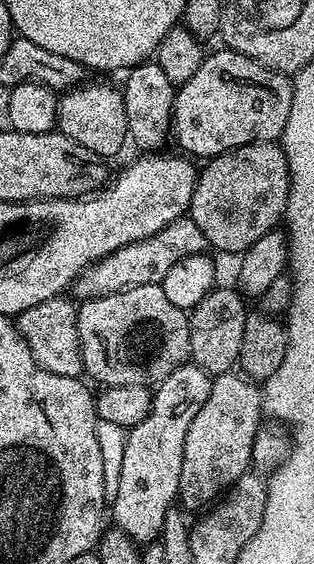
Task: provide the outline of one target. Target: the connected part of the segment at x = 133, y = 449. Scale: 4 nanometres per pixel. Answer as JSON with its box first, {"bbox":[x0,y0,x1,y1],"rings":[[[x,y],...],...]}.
{"bbox":[110,364,212,544],"rings":[[[193,364],[180,366],[155,387],[152,411],[146,420],[127,431],[122,452],[122,472],[118,476],[118,492],[110,498],[110,518],[137,544],[159,539],[166,512],[173,509],[177,501],[186,432],[190,432],[190,420],[198,416],[198,408],[206,404],[211,387],[212,378],[199,367]]]}

